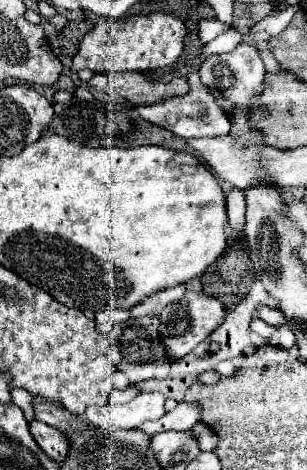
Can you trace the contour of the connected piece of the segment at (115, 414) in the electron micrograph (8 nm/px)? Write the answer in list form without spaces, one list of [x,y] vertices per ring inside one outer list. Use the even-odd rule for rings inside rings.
[[[142,392],[134,400],[126,404],[106,404],[106,406],[90,406],[84,410],[84,418],[104,430],[118,428],[138,428],[148,420],[158,420],[164,414],[164,396],[158,392]]]

